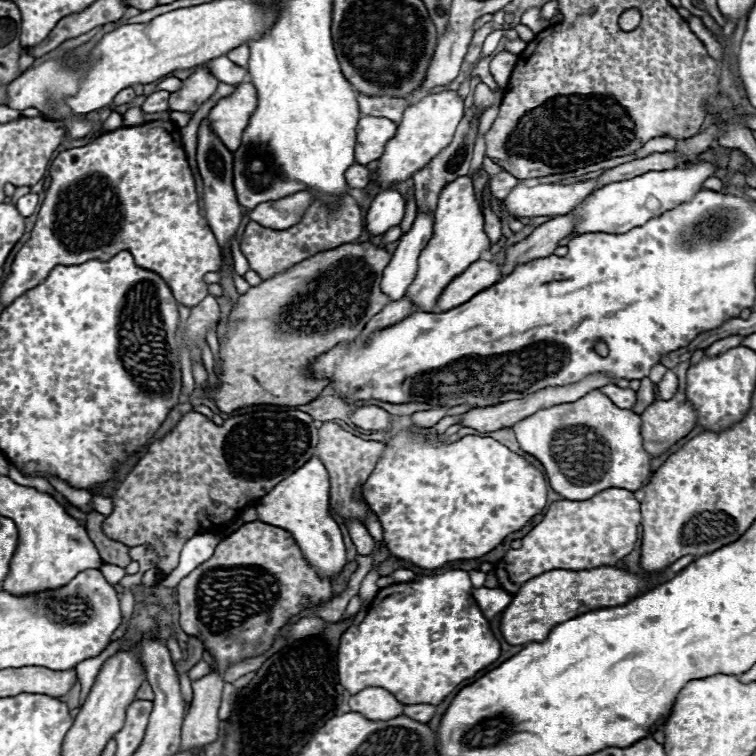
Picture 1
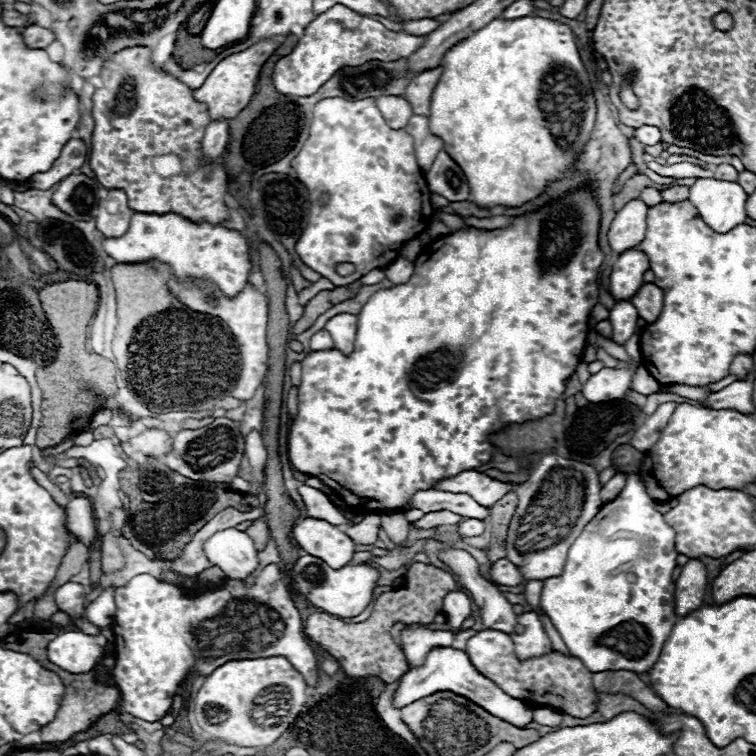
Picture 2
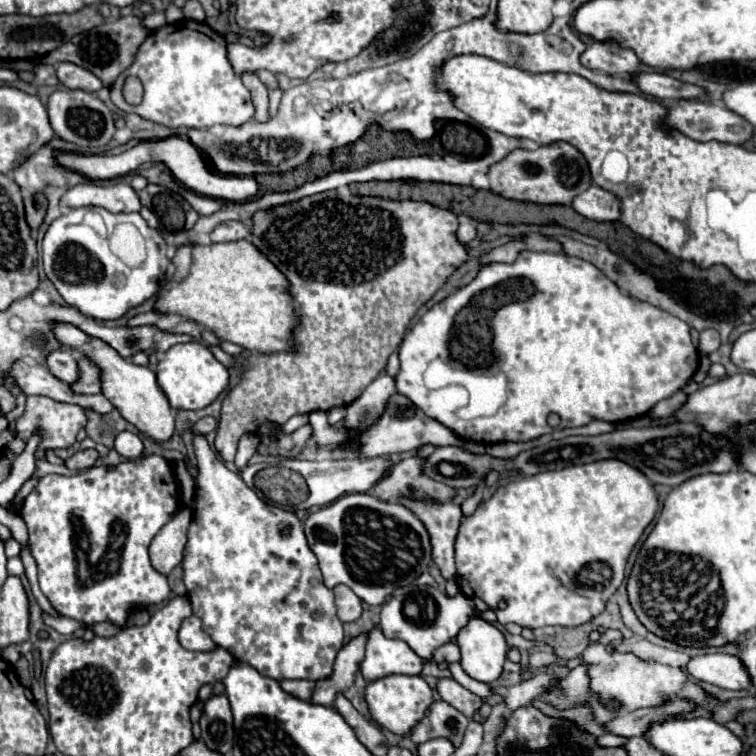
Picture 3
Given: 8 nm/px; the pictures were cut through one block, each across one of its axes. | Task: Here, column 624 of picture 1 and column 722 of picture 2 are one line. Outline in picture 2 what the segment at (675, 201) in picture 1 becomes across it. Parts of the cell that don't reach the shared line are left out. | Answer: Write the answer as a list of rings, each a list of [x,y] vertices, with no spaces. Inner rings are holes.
[[[698,178],[690,186],[688,200],[698,208],[698,214],[714,232],[728,232],[746,222],[748,194],[738,182]]]

